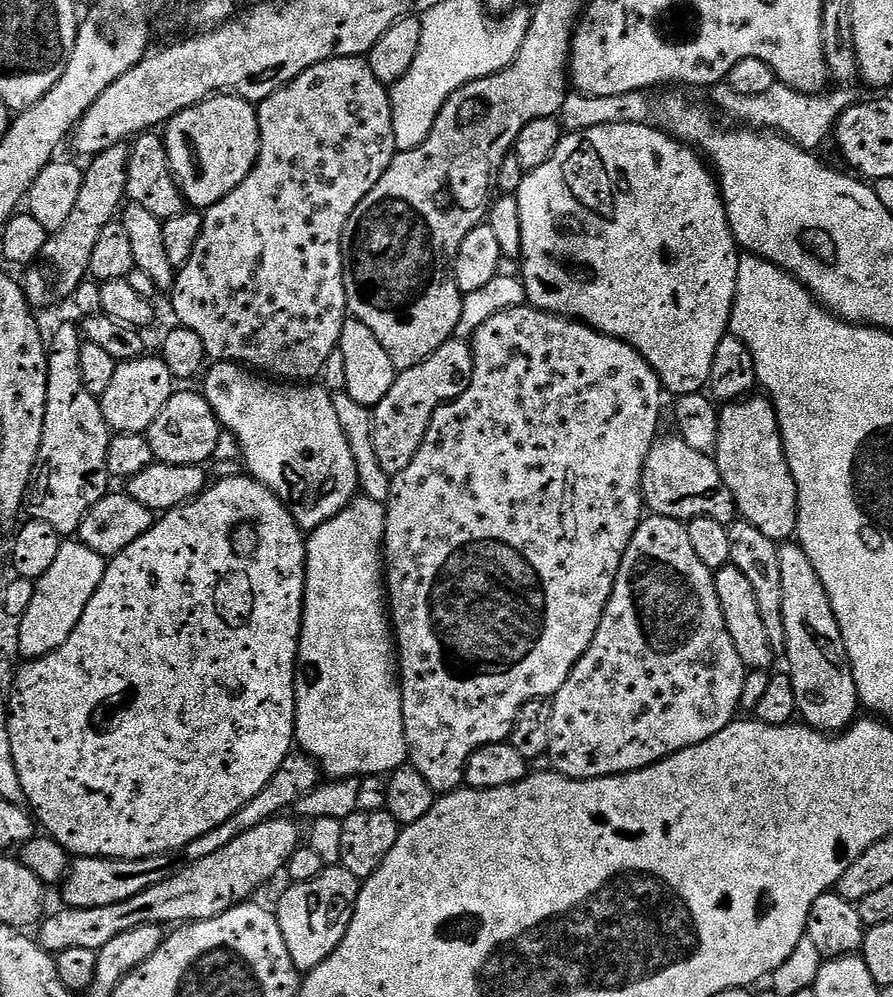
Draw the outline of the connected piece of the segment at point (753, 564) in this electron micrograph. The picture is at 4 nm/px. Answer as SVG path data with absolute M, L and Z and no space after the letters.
M736 522L729 527L730 554L732 555L731 567L742 570L754 586L754 598L758 598L758 614L762 614L762 622L766 626L768 641L772 647L773 657L780 658L787 653L788 643L786 642L786 626L784 625L784 611L782 602L782 566L778 562L780 549L777 541L766 538L758 526L747 522Z

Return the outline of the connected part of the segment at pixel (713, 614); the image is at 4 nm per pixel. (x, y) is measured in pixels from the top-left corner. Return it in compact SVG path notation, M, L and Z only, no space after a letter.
M649 515L640 521L638 530L625 550L620 569L614 582L614 590L606 610L602 614L602 622L592 639L592 645L586 650L584 657L576 663L574 670L568 675L568 681L557 690L552 700L552 737L548 747L547 759L552 760L551 767L561 776L569 780L601 780L604 776L622 776L625 772L638 772L651 764L681 752L683 748L693 748L733 723L736 707L742 704L746 669L742 658L738 658L738 650L734 650L734 642L726 630L726 622L722 614L720 599L716 593L716 577L713 569L702 566L698 554L694 554L694 545L690 543L690 534L681 521L671 520L665 516Z

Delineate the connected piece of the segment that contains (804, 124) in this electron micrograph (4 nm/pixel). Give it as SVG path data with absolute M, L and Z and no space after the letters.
M721 82L711 89L712 100L725 112L726 115L740 126L747 126L753 130L771 130L787 140L793 140L800 147L815 151L828 136L833 133L835 123L847 109L864 103L867 91L863 88L854 88L848 84L838 86L835 92L829 91L821 94L804 93L788 88L785 84L777 82L766 94L738 94L727 83Z

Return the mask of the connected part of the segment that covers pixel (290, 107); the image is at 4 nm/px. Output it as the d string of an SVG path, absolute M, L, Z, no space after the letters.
M343 56L337 60L327 60L315 64L298 78L294 78L284 88L279 88L270 98L259 101L256 117L260 127L260 153L250 174L226 198L222 198L204 213L202 234L190 262L176 273L176 283L170 289L172 312L177 316L179 327L194 330L202 338L205 357L212 362L231 362L243 364L260 374L279 378L284 382L312 382L323 373L327 359L340 346L340 335L346 317L349 315L346 286L344 285L344 251L342 234L350 214L358 210L358 202L378 186L382 174L396 157L396 139L394 138L394 118L392 117L392 98L389 89L370 70L367 59L358 56Z

